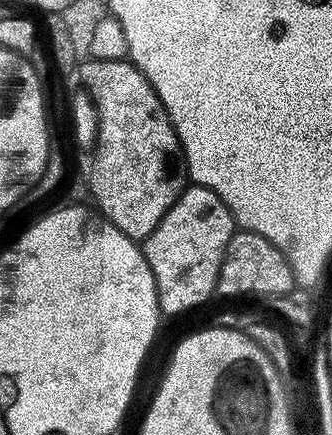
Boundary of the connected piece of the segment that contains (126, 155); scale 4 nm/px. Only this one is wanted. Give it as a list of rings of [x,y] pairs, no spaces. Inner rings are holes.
[[[91,59],[88,63],[80,62],[77,67],[78,82],[91,92],[100,127],[100,132],[96,134],[96,149],[89,164],[89,195],[95,198],[94,206],[104,219],[131,239],[142,241],[153,233],[153,229],[157,229],[161,217],[169,213],[183,192],[185,175],[181,170],[179,138],[153,85],[149,85],[134,63],[123,59]]]

